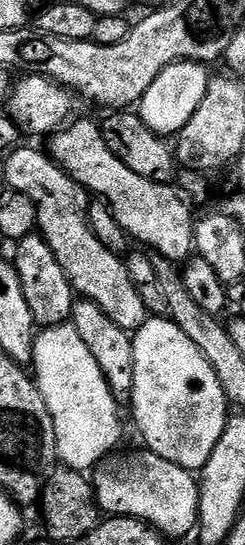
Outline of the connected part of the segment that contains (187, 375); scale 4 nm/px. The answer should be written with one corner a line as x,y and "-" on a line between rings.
166,316
148,317
144,326
133,334
133,388
131,389
130,409
135,409
135,422
139,425
142,444
148,451
185,470
198,472
213,456
213,448
217,448
217,440
221,440
221,432
225,432
225,424
229,417
229,403
221,388
221,380
217,380
217,372
205,360
201,348
177,328
177,324

